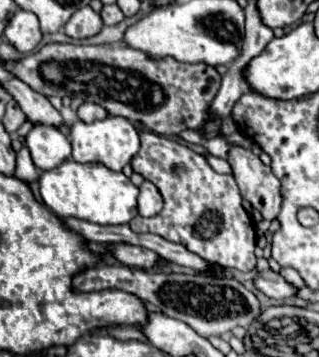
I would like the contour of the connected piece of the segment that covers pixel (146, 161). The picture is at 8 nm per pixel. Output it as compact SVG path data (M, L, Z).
M141 131L141 149L131 161L135 173L151 181L163 195L163 211L155 217L135 217L129 227L135 233L157 233L167 241L181 243L203 259L215 261L223 267L233 267L243 273L255 269L255 225L243 209L243 197L233 175L215 173L203 155L197 155L187 145Z

